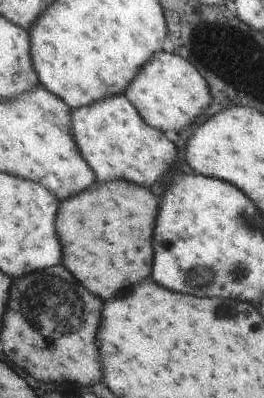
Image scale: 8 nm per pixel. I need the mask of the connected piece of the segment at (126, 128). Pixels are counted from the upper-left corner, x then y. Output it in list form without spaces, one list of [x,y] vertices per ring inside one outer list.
[[[123,94],[71,111],[73,138],[100,182],[122,179],[150,189],[164,180],[166,172],[172,172],[176,146],[161,130],[148,126]]]

